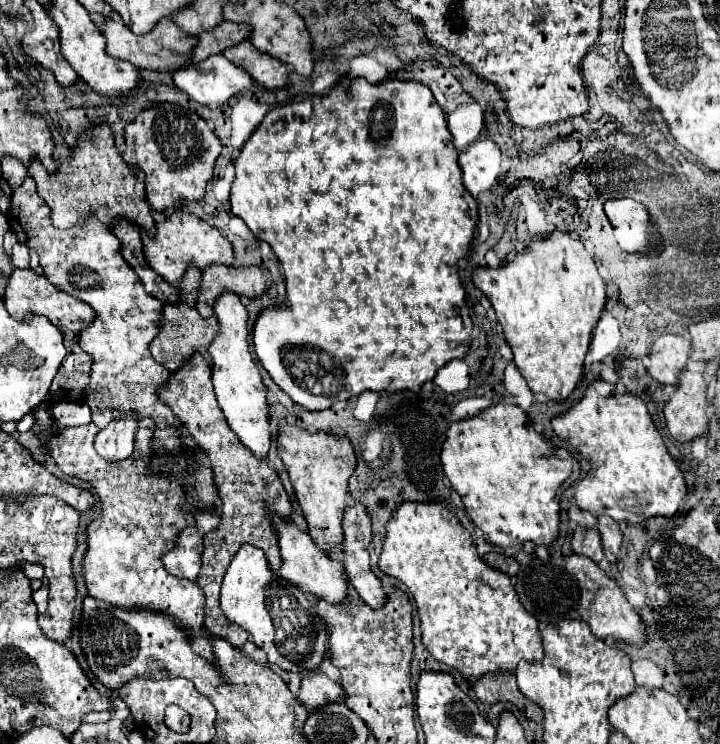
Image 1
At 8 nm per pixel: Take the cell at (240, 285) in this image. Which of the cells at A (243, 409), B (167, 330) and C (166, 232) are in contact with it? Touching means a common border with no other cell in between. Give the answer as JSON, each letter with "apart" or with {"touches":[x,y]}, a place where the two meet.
{"A":{"touches":[220,294]},"B":{"touches":[197,300]},"C":{"touches":[219,264]}}

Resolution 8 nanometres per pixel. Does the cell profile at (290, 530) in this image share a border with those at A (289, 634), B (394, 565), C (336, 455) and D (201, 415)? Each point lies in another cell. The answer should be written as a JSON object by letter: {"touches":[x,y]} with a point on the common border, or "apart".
{"A":{"touches":[294,585]},"B":"apart","C":{"touches":[318,546]},"D":{"touches":[277,536]}}

